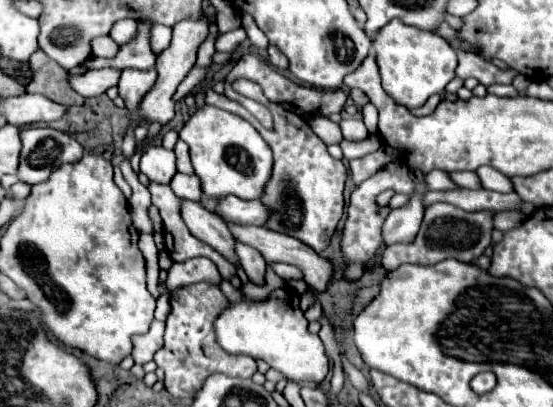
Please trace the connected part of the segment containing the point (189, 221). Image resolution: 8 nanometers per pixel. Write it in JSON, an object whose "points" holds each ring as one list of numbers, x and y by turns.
{"points":[[192,200,182,202,182,218,198,240,212,246,230,264,238,262,238,256,234,252,236,240,234,240,234,236,230,236,230,230,224,224,224,220,218,220,216,214,204,210,198,202,192,202]]}

